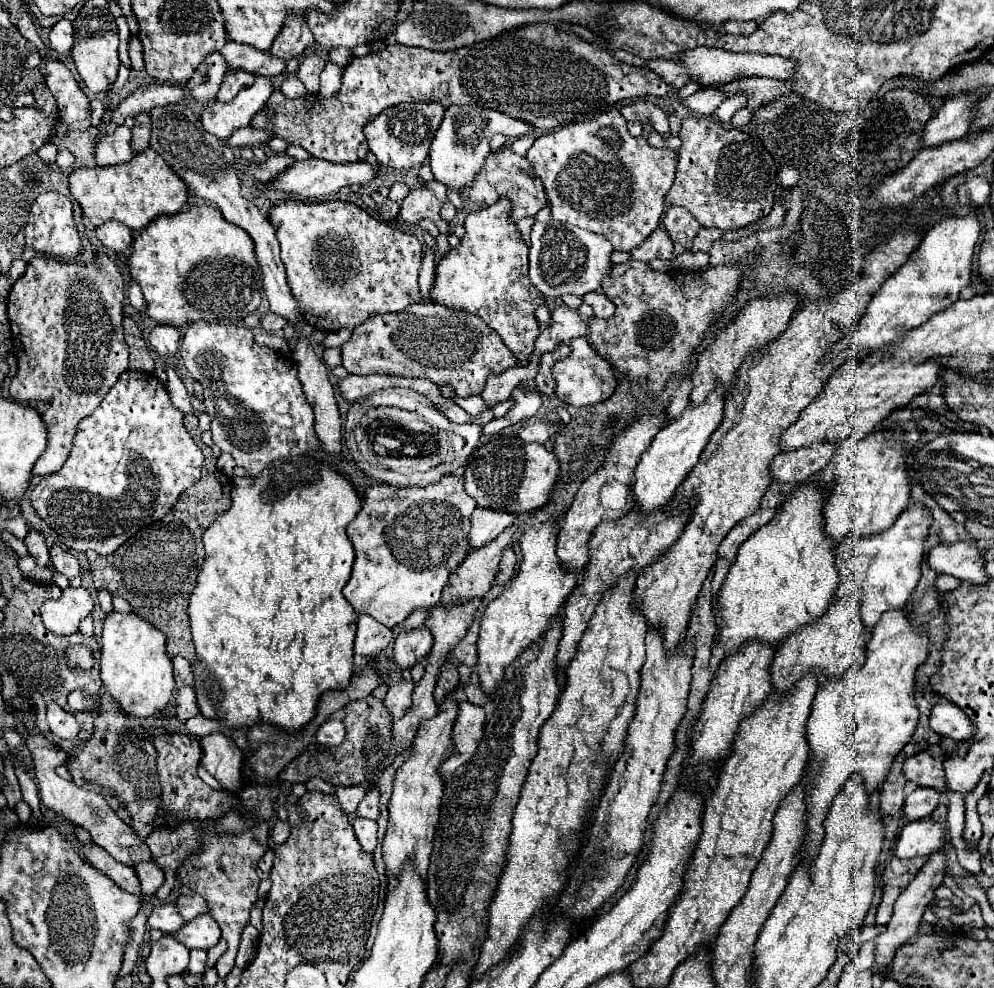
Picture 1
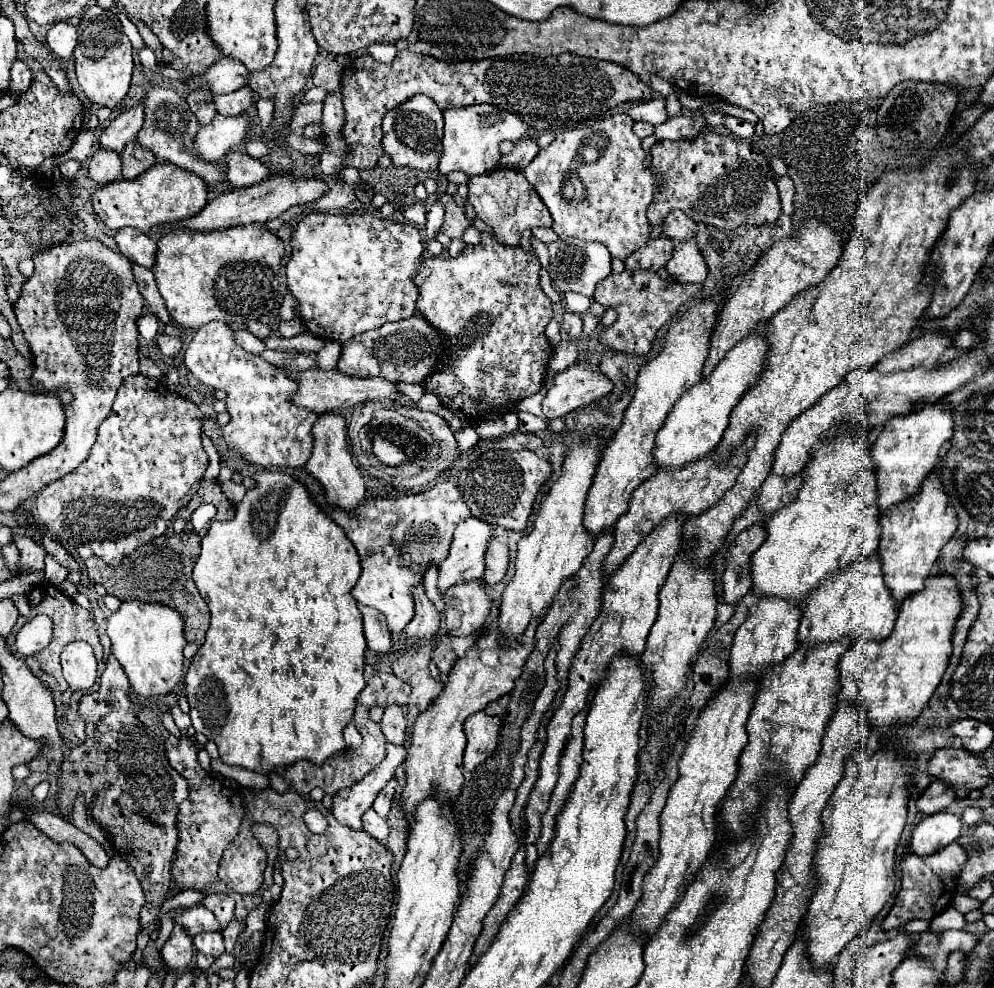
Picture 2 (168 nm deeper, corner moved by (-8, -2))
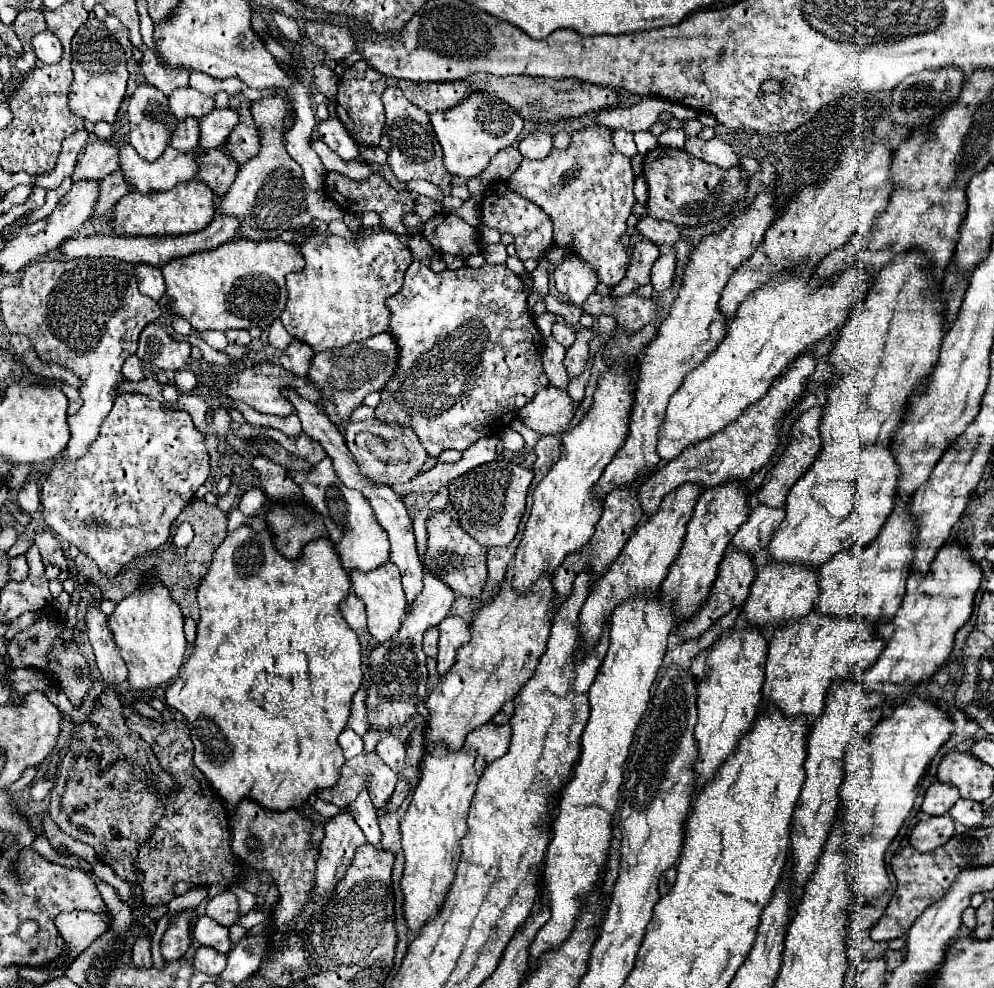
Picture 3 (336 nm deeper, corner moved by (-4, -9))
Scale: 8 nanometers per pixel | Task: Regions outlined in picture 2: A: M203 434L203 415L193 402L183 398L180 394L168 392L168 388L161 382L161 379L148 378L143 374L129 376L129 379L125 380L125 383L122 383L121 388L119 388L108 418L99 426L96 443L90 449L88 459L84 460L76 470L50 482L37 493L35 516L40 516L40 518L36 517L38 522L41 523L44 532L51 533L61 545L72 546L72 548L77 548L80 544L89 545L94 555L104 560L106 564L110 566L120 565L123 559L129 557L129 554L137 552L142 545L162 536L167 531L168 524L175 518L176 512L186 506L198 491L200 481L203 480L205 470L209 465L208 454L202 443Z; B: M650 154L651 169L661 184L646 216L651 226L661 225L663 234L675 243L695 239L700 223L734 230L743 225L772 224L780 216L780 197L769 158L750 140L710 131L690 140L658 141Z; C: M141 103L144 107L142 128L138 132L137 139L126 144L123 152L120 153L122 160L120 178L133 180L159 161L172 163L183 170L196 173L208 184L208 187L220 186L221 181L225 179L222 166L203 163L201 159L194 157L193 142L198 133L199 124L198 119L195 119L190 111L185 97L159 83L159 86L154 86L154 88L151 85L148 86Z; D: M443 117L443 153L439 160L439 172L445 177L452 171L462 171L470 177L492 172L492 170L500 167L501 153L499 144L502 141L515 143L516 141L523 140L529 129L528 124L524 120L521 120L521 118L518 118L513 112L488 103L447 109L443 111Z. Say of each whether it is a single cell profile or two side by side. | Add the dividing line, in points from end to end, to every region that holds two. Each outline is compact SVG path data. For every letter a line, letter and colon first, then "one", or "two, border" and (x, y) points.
A: one
B: two, border (697, 223), (680, 209), (674, 209), (663, 218), (661, 225)
C: two, border (137, 139), (137, 142), (145, 150), (150, 151), (157, 160)
D: one

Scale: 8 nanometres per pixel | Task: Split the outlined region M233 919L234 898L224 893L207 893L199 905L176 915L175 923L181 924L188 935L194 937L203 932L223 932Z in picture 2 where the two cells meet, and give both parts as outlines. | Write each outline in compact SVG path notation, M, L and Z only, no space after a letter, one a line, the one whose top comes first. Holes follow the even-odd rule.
M207 893L201 903L216 916L222 929L227 928L231 920L235 919L235 900L232 896L224 893Z
M202 903L193 908L183 909L175 916L175 923L181 924L191 937L203 932L223 932L216 916Z

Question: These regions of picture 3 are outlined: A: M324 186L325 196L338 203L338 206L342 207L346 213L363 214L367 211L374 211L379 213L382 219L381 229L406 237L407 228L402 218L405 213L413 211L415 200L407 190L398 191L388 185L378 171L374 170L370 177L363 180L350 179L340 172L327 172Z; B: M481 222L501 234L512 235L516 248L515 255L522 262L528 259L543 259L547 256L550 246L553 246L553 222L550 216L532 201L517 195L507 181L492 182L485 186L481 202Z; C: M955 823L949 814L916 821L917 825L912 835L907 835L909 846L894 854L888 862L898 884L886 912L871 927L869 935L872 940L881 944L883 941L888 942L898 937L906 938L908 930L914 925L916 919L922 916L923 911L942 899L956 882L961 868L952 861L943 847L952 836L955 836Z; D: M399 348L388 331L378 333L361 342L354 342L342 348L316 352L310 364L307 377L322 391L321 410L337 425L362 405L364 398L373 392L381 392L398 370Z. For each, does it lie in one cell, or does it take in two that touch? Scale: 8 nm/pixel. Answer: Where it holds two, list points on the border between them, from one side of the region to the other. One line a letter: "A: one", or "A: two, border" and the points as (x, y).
A: one
B: one
C: two, border (909, 846), (919, 852), (929, 852), (938, 846), (942, 846)
D: one

